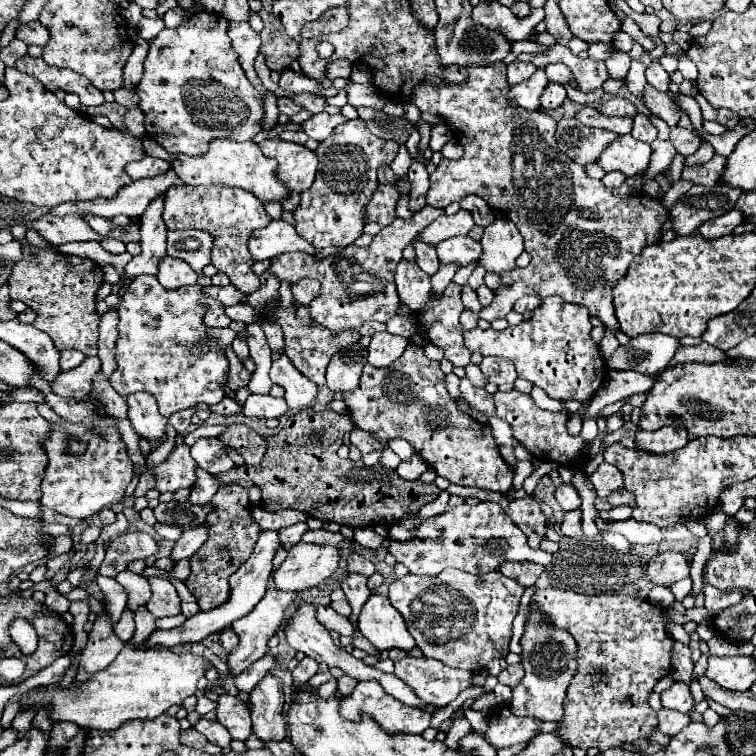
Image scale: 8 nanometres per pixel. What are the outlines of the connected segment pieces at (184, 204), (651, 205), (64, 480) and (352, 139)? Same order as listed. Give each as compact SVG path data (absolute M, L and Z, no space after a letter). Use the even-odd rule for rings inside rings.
M170 187L164 195L162 219L168 231L178 229L202 229L214 237L210 263L228 275L230 283L244 295L254 293L260 287L260 277L252 271L254 259L248 251L248 239L256 229L266 227L272 219L268 217L264 203L242 189L232 187Z
M498 61L498 63L492 63L492 65L486 65L486 67L468 67L468 75L470 75L470 83L466 83L466 87L446 87L446 85L428 85L428 83L420 83L416 89L414 89L414 95L410 97L412 103L416 103L420 107L422 113L434 113L434 115L440 115L444 117L444 121L450 125L456 141L464 147L464 157L458 159L458 161L442 161L438 165L438 169L430 175L430 189L426 193L426 203L432 205L432 207L448 207L450 203L458 203L462 201L466 195L480 195L492 209L500 209L500 211L506 211L506 215L516 223L516 227L520 229L522 237L524 237L524 247L526 251L530 251L532 255L532 261L528 267L524 269L510 269L506 273L500 275L500 287L494 291L494 301L484 307L478 315L480 319L486 319L486 321L494 321L494 319L500 319L500 317L506 317L510 311L512 311L512 305L516 303L516 299L524 297L524 295L538 295L538 297L548 297L548 295L558 295L570 303L578 303L578 305L584 305L590 315L602 319L604 327L612 327L614 331L620 327L618 321L616 321L616 315L614 315L614 305L612 305L612 289L616 285L616 281L620 277L626 275L632 259L648 245L654 245L660 241L660 233L662 233L662 223L668 219L668 209L662 205L662 197L650 197L646 193L630 193L626 197L620 197L620 195L612 195L610 191L606 191L606 187L602 185L602 181L596 181L596 179L590 179L584 171L582 165L574 163L566 153L558 151L556 147L556 137L554 137L554 131L556 131L556 121L544 111L544 109L538 109L538 111L528 111L528 109L522 109L522 107L514 107L508 103L508 91L510 91L510 85L506 81L506 63Z
M98 419L92 429L86 429L86 425L72 425L70 421L52 425L50 435L42 441L42 449L46 451L50 463L42 479L40 503L56 513L74 519L88 519L90 515L100 513L102 507L118 503L132 481L132 461L126 457L126 445L112 419ZM68 435L76 435L86 441L88 451L84 455L64 455L64 441Z
M360 119L338 125L318 149L318 173L314 185L302 193L302 203L294 213L296 231L314 247L346 247L362 235L362 207L370 201L374 187L378 187L376 171L382 163L390 163L398 153L394 141L382 141L366 129Z

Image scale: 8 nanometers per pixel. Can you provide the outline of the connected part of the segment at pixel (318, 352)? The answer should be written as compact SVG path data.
M300 279L296 285L292 285L292 305L290 307L282 307L280 305L280 297L274 297L264 309L262 309L262 317L272 319L274 323L278 323L282 327L284 333L284 341L286 341L286 355L290 357L290 361L294 363L294 367L298 371L302 371L302 375L306 375L310 381L324 385L324 373L326 367L332 359L332 355L342 347L342 345L350 345L354 341L360 339L358 331L344 331L344 333L332 333L330 329L318 325L316 321L312 321L308 305L312 299L316 299L320 293L320 283L316 283L314 279Z

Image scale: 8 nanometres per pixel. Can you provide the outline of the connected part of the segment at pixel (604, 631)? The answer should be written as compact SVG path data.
M536 589L528 607L530 607L530 611L540 611L542 615L546 615L546 621L548 621L552 627L560 627L560 629L568 631L568 633L574 637L576 645L578 645L578 653L576 653L576 655L578 655L578 659L576 659L576 661L578 661L578 669L576 669L576 673L574 673L574 677L572 677L572 681L570 681L570 687L568 687L568 691L566 691L564 717L558 721L558 729L556 729L558 739L560 739L562 743L570 745L570 747L582 747L582 749L596 747L598 751L606 751L606 749L610 749L610 747L622 747L624 743L632 743L634 747L638 747L638 751L640 751L642 755L658 753L662 747L660 747L658 743L650 741L652 731L658 727L658 719L656 719L656 711L652 711L650 705L648 705L648 697L650 697L650 693L652 693L656 681L662 679L662 677L666 677L666 675L670 673L670 669L672 669L672 661L670 661L670 659L672 659L672 639L670 639L668 633L666 633L666 625L668 625L668 623L682 623L682 625L684 625L684 623L686 623L686 621L684 621L684 613L678 613L678 611L674 609L674 605L660 607L660 605L654 605L654 603L650 603L650 601L646 601L646 599L628 597L628 595L596 595L596 597L588 597L588 595L578 595L578 593L574 593L574 591L564 591L564 589Z

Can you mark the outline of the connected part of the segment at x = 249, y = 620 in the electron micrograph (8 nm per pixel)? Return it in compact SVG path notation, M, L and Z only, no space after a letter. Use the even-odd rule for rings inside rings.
M268 589L266 595L262 597L262 601L254 607L254 611L250 611L250 615L246 615L246 617L238 619L238 623L234 623L232 629L238 633L240 645L232 653L228 653L228 659L226 659L230 677L240 675L246 667L250 667L254 661L258 661L268 651L268 647L266 647L268 639L278 631L284 615L286 615L286 609L296 601L296 597L298 597L298 593L288 593L288 591L282 593L278 589Z

